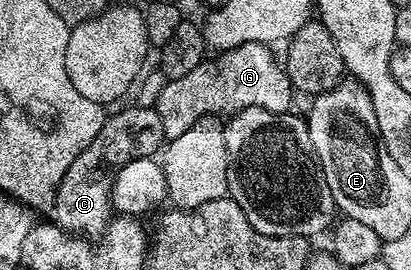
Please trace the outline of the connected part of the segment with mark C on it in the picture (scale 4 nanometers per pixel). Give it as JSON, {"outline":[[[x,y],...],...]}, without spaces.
{"outline":[[[154,108],[112,112],[97,139],[73,161],[65,179],[59,184],[53,210],[54,220],[72,235],[97,235],[106,230],[113,217],[111,188],[119,169],[138,157],[158,154],[164,141],[163,124]]]}

